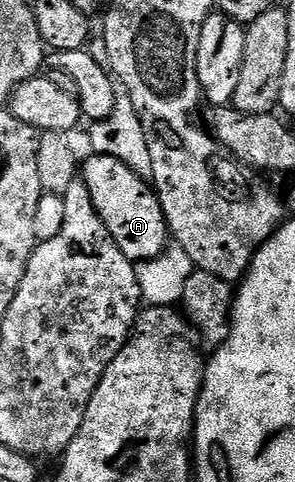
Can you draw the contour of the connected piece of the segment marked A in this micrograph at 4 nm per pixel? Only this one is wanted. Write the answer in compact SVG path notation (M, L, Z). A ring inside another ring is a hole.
M94 152L89 157L82 162L81 179L85 187L89 187L89 196L93 198L93 207L97 207L97 215L101 215L101 223L105 223L113 243L121 247L121 255L133 263L157 259L157 255L167 250L169 232L154 188L121 159Z

